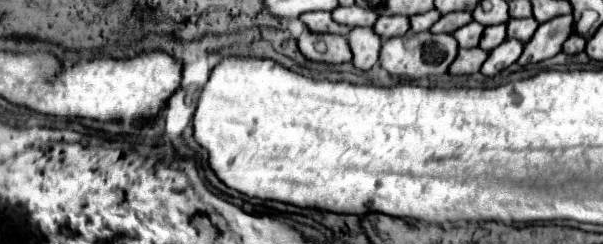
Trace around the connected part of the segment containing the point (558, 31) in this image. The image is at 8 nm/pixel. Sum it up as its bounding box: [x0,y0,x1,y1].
[518,17,574,65]

